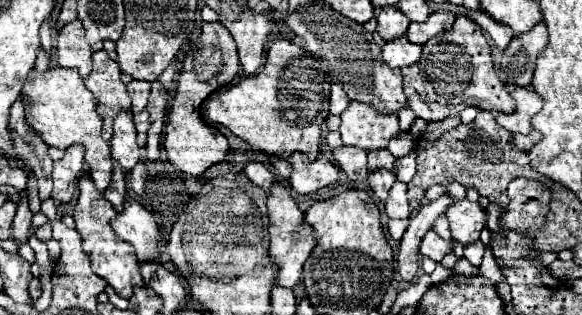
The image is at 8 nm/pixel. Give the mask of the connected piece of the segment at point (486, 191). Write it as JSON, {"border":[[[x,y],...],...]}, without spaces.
{"border":[[[482,110],[474,122],[470,124],[458,124],[452,132],[442,134],[438,140],[426,140],[422,142],[422,146],[416,148],[416,176],[408,182],[408,198],[410,200],[424,200],[424,192],[434,186],[434,184],[446,184],[448,180],[456,180],[462,186],[474,186],[482,196],[488,196],[492,202],[498,202],[504,210],[506,210],[506,186],[510,180],[524,176],[524,178],[532,178],[532,180],[542,180],[548,186],[552,184],[548,178],[544,178],[542,174],[536,174],[530,170],[530,160],[526,152],[518,152],[516,148],[510,148],[510,132],[506,132],[502,126],[498,126],[498,122],[494,120],[492,112]]]}

